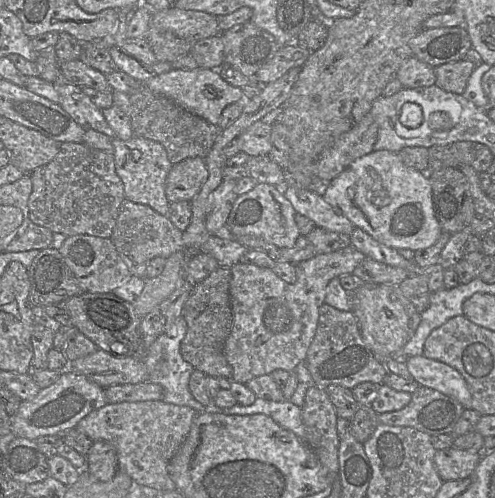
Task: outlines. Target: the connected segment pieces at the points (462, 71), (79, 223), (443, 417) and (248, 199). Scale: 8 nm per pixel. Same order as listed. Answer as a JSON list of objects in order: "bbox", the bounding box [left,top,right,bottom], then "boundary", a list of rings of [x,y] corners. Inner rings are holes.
[{"bbox":[435,57,477,94],"boundary":[[[474,57],[446,63],[435,68],[436,85],[442,90],[454,94],[463,94],[468,79],[477,65]]]},{"bbox":[28,142,125,237],"boundary":[[[64,142],[49,163],[36,168],[30,175],[32,192],[28,206],[33,223],[66,236],[87,234],[111,237],[119,207],[125,199],[124,184],[117,175],[113,153],[82,142]]]},{"bbox":[378,386,465,436],"boundary":[[[420,386],[411,394],[411,401],[404,408],[378,415],[378,421],[388,426],[412,427],[430,436],[451,434],[465,408],[455,399],[441,392]]]},{"bbox":[227,183,300,248],"boundary":[[[258,183],[251,191],[238,196],[234,201],[227,227],[231,236],[251,235],[278,248],[292,248],[300,237],[295,215],[295,209],[280,187]]]}]

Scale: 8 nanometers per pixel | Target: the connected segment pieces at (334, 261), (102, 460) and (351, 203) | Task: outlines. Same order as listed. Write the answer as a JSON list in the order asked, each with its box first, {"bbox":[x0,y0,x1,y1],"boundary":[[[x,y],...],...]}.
[{"bbox":[223,246,366,384],"boundary":[[[353,246],[327,254],[318,254],[312,259],[296,264],[297,280],[294,284],[283,281],[273,269],[251,263],[237,263],[231,267],[230,299],[233,312],[233,326],[227,337],[223,353],[233,369],[231,379],[246,384],[251,379],[283,369],[294,372],[298,364],[306,359],[307,351],[316,334],[319,308],[325,302],[329,282],[345,274],[353,274],[355,268],[366,256]]]},{"bbox":[86,441,118,481],"boundary":[[[95,441],[86,457],[87,470],[99,481],[110,481],[118,472],[117,451],[110,442]]]},{"bbox":[321,151,442,251],"boundary":[[[372,151],[351,163],[321,190],[323,199],[356,227],[394,249],[418,251],[432,246],[442,235],[433,209],[429,176],[404,164],[398,153]]]}]

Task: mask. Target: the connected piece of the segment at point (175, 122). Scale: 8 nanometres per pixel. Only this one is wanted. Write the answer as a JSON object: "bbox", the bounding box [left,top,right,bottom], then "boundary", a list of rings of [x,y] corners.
{"bbox":[130,87,222,164],"boundary":[[[145,87],[130,97],[132,100],[130,119],[134,136],[151,139],[162,144],[172,164],[187,158],[200,157],[205,159],[222,131],[218,125],[207,122],[173,100],[155,94]]]}

